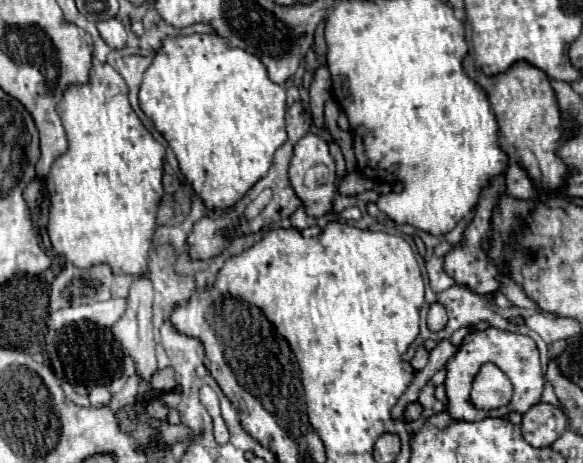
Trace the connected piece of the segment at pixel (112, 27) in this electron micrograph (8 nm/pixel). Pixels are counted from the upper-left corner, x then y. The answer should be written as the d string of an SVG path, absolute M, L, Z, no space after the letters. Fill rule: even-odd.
M109 18L109 20L103 20L97 24L103 40L111 46L111 48L123 48L125 42L127 42L127 30L125 26L117 20L117 18Z

